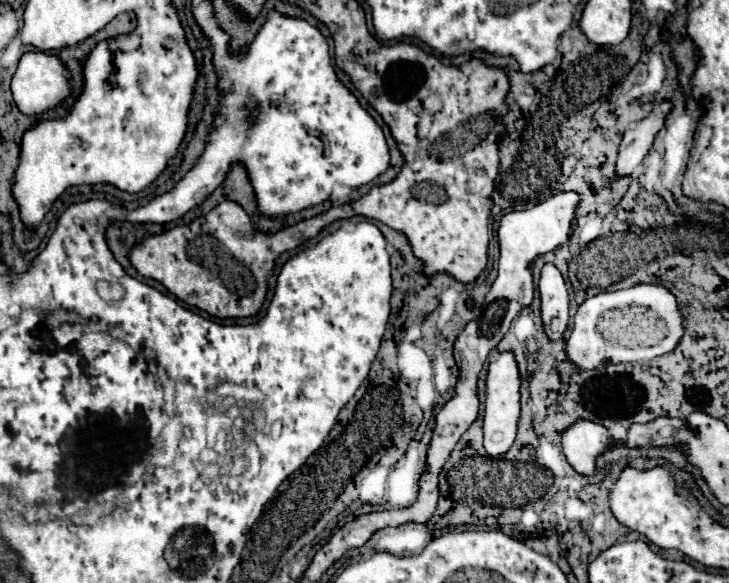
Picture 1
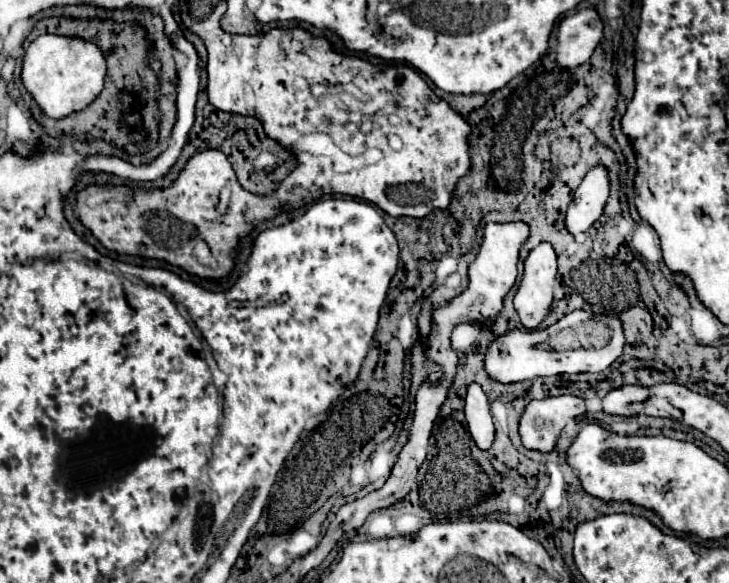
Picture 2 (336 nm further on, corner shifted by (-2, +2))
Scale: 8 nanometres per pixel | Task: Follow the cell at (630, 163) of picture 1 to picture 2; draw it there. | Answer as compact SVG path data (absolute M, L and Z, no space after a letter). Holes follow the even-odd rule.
M603 164L593 166L585 174L581 186L573 196L573 202L569 204L567 218L565 218L567 230L571 234L577 234L591 228L591 224L597 222L597 218L603 214L609 192L611 192L609 168Z

